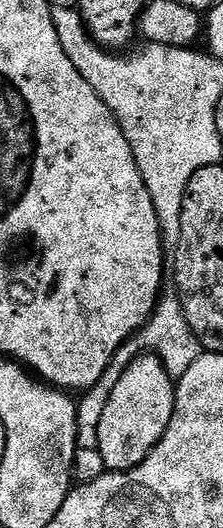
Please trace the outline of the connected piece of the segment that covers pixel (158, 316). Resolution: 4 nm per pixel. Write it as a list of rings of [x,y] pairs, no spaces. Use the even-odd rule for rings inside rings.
[[[164,292],[160,296],[159,301],[155,304],[154,311],[151,313],[151,317],[146,321],[142,329],[138,333],[134,333],[115,352],[109,367],[105,367],[105,375],[101,375],[98,383],[80,396],[83,398],[78,398],[78,448],[75,451],[75,467],[73,470],[73,477],[76,482],[92,481],[100,477],[105,471],[103,460],[98,450],[97,429],[101,423],[101,414],[105,411],[105,403],[109,403],[109,394],[113,392],[113,387],[117,387],[117,382],[121,379],[121,375],[125,375],[129,363],[133,363],[138,357],[144,355],[154,355],[160,357],[163,361],[167,374],[173,379],[178,379],[183,377],[185,371],[189,371],[189,367],[193,367],[193,363],[197,363],[197,359],[202,357],[205,352],[203,345],[197,339],[197,335],[193,335],[193,327],[189,327],[189,323],[185,319],[185,311],[181,307],[181,299],[178,292],[170,292]]]

